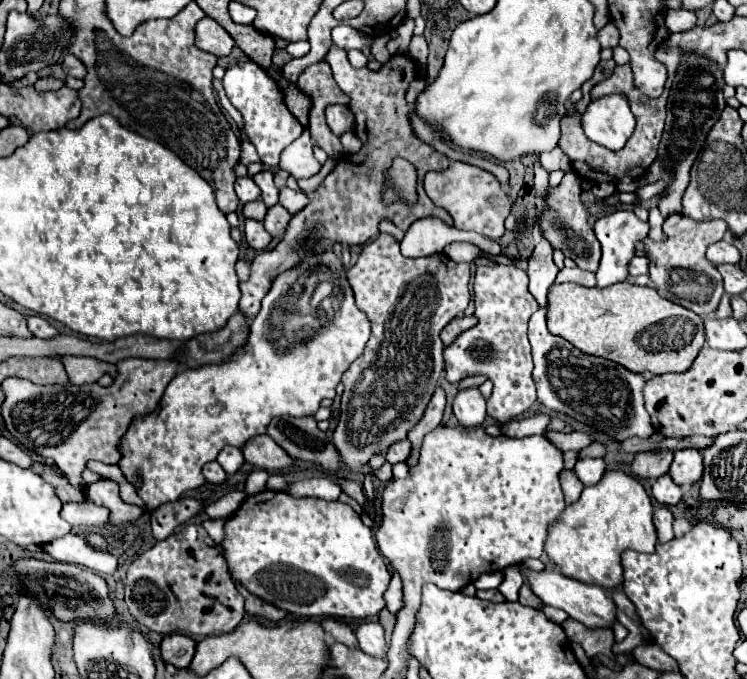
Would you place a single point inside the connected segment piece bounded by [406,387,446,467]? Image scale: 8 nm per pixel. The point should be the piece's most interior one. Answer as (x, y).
(432, 416)

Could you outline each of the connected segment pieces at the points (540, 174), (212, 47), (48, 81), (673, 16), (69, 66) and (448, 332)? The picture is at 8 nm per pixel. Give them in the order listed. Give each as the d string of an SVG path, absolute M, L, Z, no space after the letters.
M536 157L536 161L534 161L534 173L536 173L536 191L542 191L542 189L546 189L546 185L548 185L548 173L544 171L544 167L540 165L540 161L538 161L538 157Z
M204 17L204 21L196 25L196 47L216 57L226 57L232 51L234 41L216 21Z
M48 75L48 77L40 77L36 83L34 83L34 89L36 91L54 91L54 89L60 89L64 85L64 81Z
M668 9L664 23L668 27L670 33L678 33L678 31L688 31L696 25L696 13L688 13L684 9Z
M70 53L64 57L64 65L62 65L62 69L64 69L66 75L80 77L80 79L86 77L86 67L84 67L84 63L82 63L78 57L70 55Z
M456 317L456 319L452 319L452 321L442 329L442 333L440 333L442 343L444 343L444 345L450 345L460 333L472 329L476 323L478 323L476 317Z

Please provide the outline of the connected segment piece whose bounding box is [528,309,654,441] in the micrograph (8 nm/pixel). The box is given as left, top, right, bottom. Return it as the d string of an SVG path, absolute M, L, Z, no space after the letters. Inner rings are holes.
M538 309L530 317L528 337L534 357L532 375L538 389L538 401L542 405L588 423L590 427L614 437L616 441L624 441L636 435L650 437L654 433L650 417L644 409L642 375L632 373L622 365L614 365L614 361L586 355L566 339L552 335L546 327L546 309Z

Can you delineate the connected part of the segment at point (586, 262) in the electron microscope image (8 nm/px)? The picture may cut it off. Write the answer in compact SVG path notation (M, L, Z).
M566 173L558 187L552 187L546 195L546 207L542 215L538 217L538 227L542 235L548 239L552 249L560 249L566 257L572 257L580 269L596 273L600 263L600 243L594 235L594 229L588 221L588 209L582 203L582 189L580 189L580 177L576 173Z

